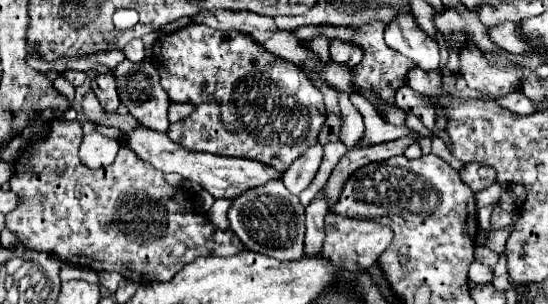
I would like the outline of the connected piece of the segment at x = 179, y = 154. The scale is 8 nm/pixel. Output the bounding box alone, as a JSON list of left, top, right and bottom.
[121,125,283,199]

